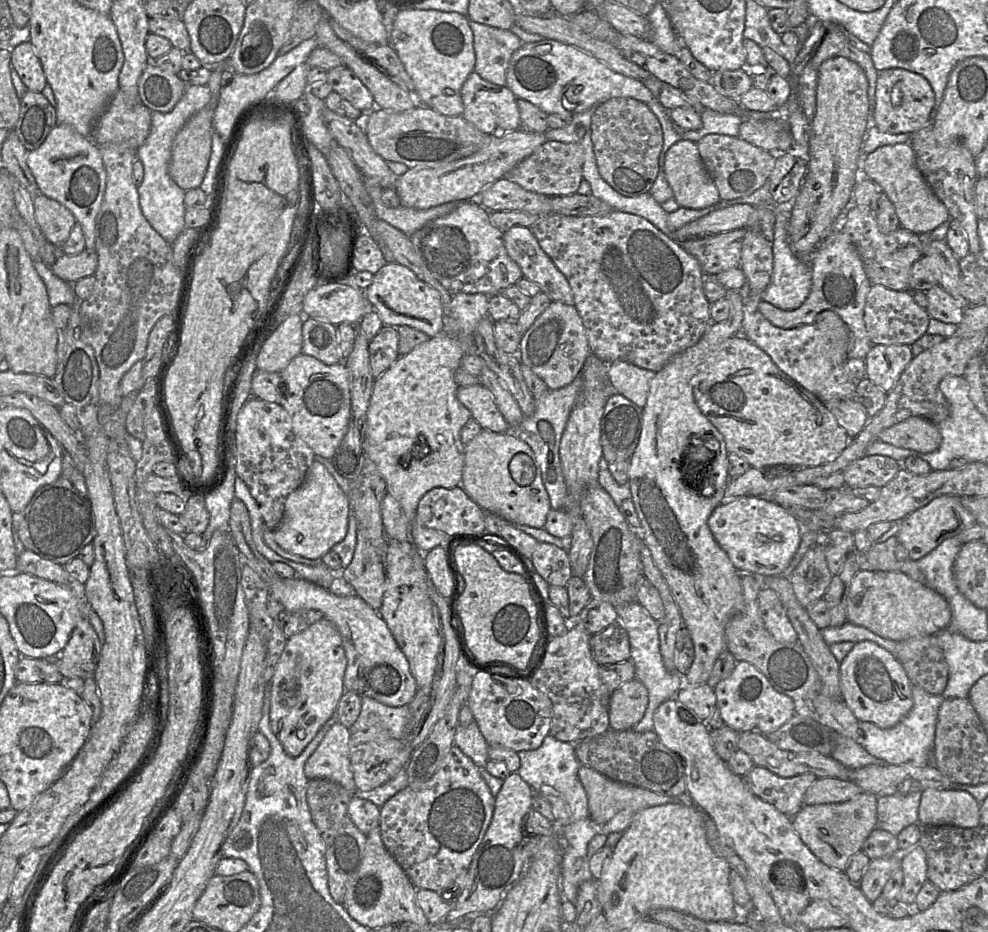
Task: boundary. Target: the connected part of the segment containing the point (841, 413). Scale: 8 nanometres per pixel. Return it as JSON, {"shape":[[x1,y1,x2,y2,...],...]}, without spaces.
{"shape":[[833,399,825,403,850,438,856,437,870,418,864,407,855,399]]}

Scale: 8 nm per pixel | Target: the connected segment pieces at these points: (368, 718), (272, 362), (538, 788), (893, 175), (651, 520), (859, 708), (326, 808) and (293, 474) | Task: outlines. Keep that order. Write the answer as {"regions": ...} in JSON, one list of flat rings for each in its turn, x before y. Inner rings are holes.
{"regions":[[[361,697,360,714,349,731,352,734,367,730,373,725,380,725,392,738,404,739,408,717,408,705,390,707,372,698]],[[303,311,288,317,264,341,257,356,257,369,280,373,302,353,303,323,310,318]],[[549,734,539,748,520,751,517,754,520,767,516,773,531,787,536,796,551,804,554,815,554,835,562,843,562,898,575,904,579,885,593,879,587,848,590,840,598,834,598,828,589,816,587,794,578,777,581,764,576,757,574,744,560,741]],[[910,143,881,146,864,155,863,170,864,176,874,181,893,203,901,227,919,236,928,236,950,218,948,209,920,172]],[[734,314,731,321,727,318,723,322,712,322,695,345,673,357,656,372,642,408,639,441,629,459,628,484,641,521,638,531,668,584,679,607,683,626,689,630,693,640,695,657,683,676,685,685,689,686,706,683,717,657,727,649,725,627,740,609,743,574,735,568,708,526,712,512,725,502,730,480,728,451,723,435,698,408,692,379,709,354,722,342,741,332,742,321,738,320,738,314],[708,447,713,448,712,459,708,453,700,456,702,452,710,452],[696,448,693,454,700,456,700,462,687,458,688,449],[691,470,699,474,699,480,705,486,700,488,700,492,692,491,686,479,686,473]],[[860,641,839,664,840,689,843,700,859,721,868,721,880,728,892,728,900,723,913,707,912,683,899,662,885,648,872,641]],[[327,779,308,781,308,806,326,846,328,889,331,897,339,904,344,904,347,883,358,870,366,845,366,835,358,830,348,813,351,798,351,793,333,781]],[[253,396,238,413,235,445,236,474,256,500,266,528,275,530,283,517,286,498,303,483,315,453,294,433,291,418,282,405]]]}

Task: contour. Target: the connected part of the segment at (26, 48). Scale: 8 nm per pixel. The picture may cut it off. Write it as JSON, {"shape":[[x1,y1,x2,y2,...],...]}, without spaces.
{"shape":[[23,42,11,50,11,65,27,90,42,92,47,84,39,57,29,42]]}

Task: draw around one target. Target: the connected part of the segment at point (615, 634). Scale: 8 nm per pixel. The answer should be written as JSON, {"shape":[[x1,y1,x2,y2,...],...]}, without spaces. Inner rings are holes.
{"shape":[[618,619,603,631,591,636,590,648,599,665,624,662,631,655,628,633]]}

